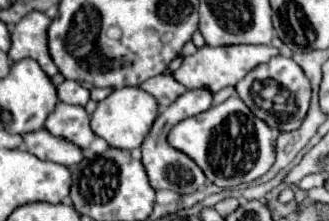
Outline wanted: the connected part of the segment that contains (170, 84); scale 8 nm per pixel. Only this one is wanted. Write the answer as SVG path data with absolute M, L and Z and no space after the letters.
M163 74L153 76L151 80L145 80L139 88L149 92L151 96L155 96L155 100L159 102L159 110L165 110L169 104L173 104L187 90L173 76L163 76Z

